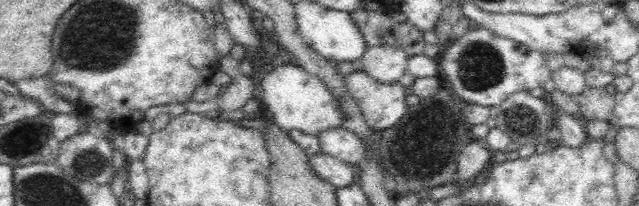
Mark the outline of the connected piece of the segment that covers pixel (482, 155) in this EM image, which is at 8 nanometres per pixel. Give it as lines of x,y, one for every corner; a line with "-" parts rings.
473,139
466,144
458,158
456,173
458,179
468,183
475,182
483,166
492,162
491,154
493,151
489,150
486,139

